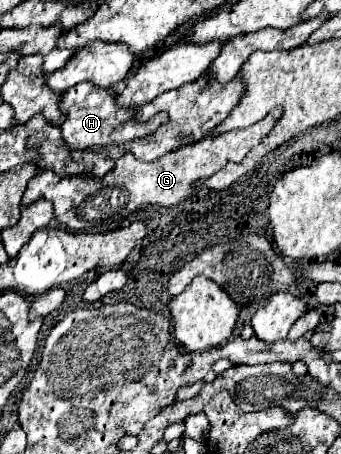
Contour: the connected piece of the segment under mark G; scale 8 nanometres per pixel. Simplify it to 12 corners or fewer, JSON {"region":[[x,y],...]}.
{"region":[[264,120],[142,162],[104,178],[38,172],[38,198],[74,232],[116,230],[146,206],[172,208],[240,162],[280,120]]}

